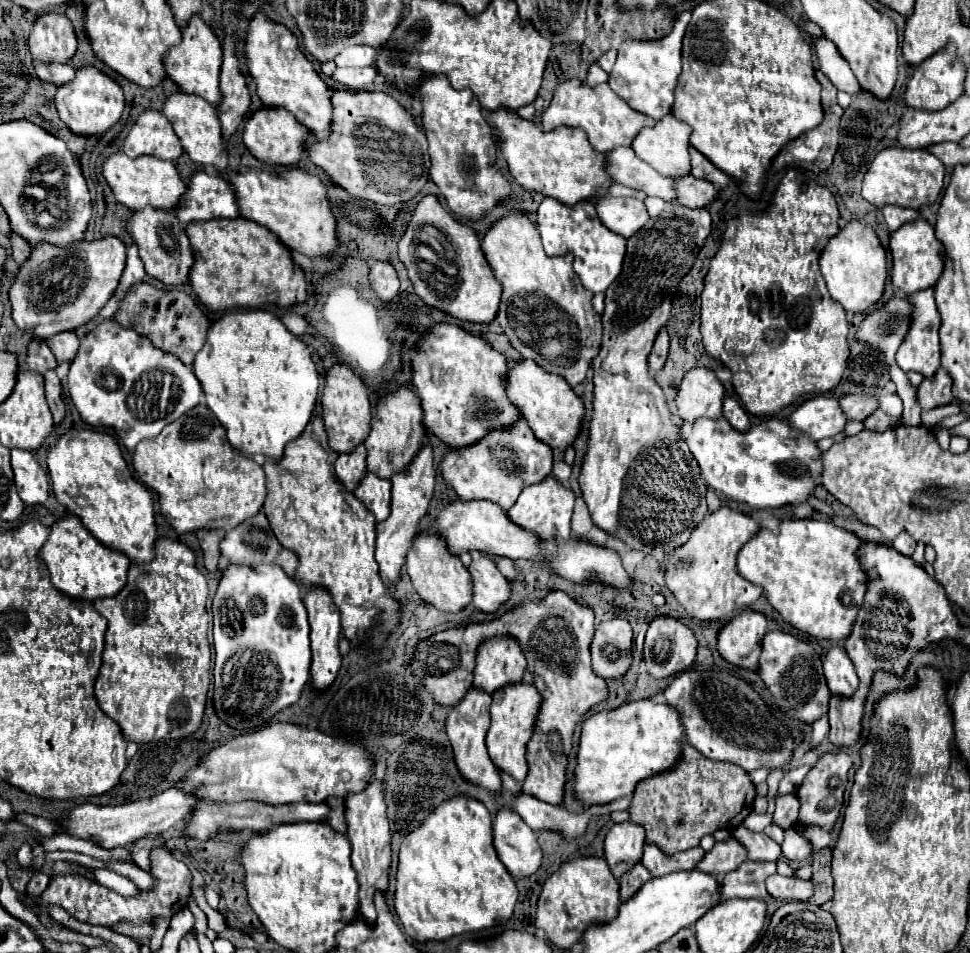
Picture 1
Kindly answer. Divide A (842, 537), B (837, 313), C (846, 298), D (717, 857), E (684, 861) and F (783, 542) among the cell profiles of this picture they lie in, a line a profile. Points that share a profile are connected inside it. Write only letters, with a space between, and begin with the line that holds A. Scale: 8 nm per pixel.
A F
B
C
D
E

